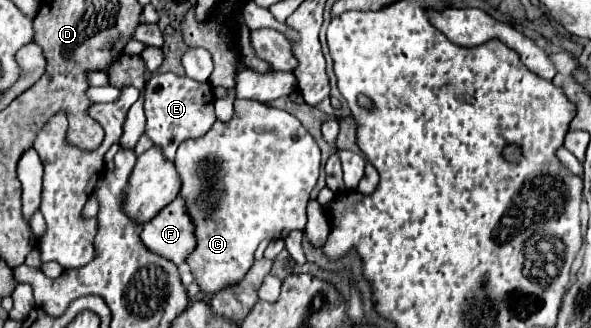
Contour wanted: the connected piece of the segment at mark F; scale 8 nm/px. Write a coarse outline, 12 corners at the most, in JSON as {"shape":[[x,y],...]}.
{"shape":[[184,201],[142,227],[148,251],[180,265],[196,245]]}

